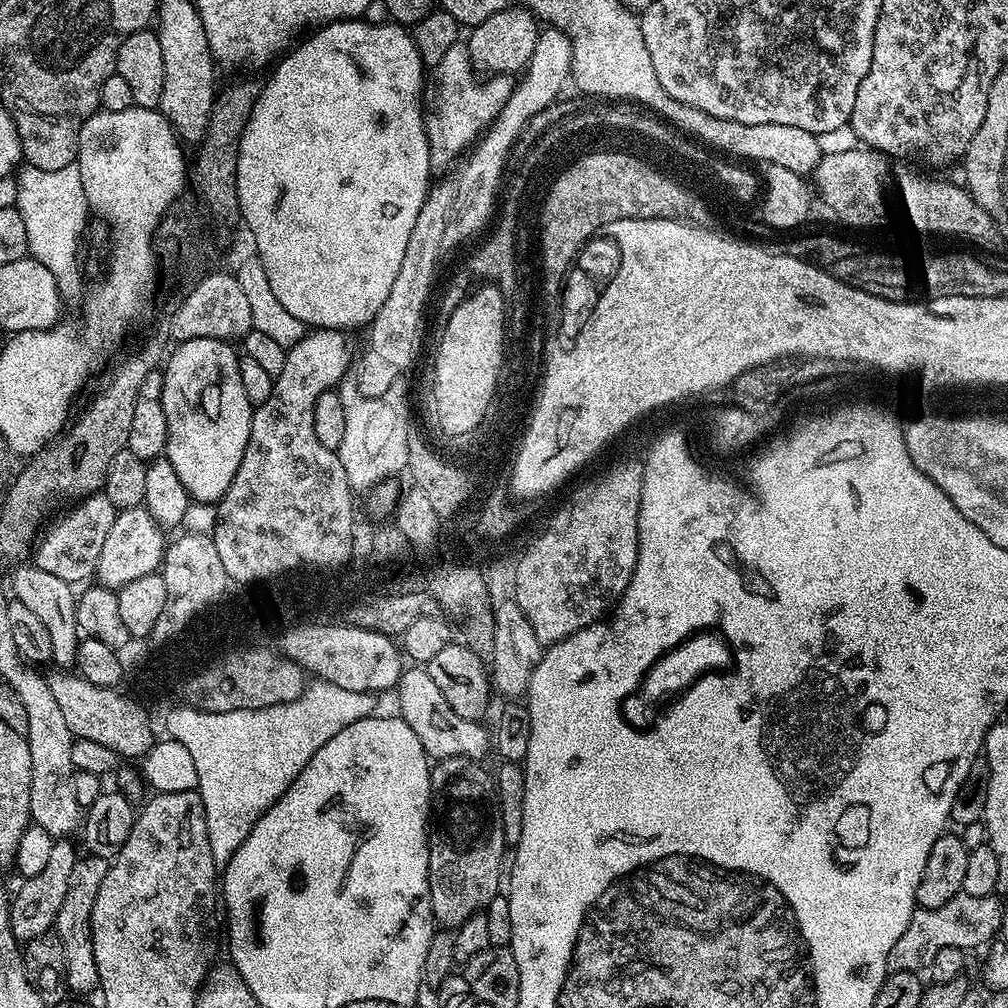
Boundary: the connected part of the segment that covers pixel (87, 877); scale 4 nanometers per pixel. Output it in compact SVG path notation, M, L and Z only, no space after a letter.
M88 854L85 857L85 860L84 857L77 859L74 872L70 874L66 898L54 925L55 935L64 943L64 961L68 967L65 976L67 991L80 998L91 997L91 992L95 993L100 987L98 966L92 953L92 907L94 898L98 898L98 886L102 886L102 878L106 878L110 867L109 861L98 856Z

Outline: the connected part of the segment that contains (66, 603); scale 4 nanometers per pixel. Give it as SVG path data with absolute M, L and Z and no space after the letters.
M16 566L12 572L11 595L22 606L26 606L35 616L42 618L42 626L50 633L51 663L60 670L72 670L76 666L78 646L82 633L76 617L76 597L73 585L62 582L54 574L46 574L46 570L35 566Z

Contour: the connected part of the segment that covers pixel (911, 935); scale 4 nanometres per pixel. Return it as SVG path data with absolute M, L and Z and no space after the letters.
M961 891L946 906L937 908L917 907L910 918L910 926L902 933L902 938L894 942L894 950L890 950L888 966L892 972L915 972L927 969L934 962L934 954L947 948L963 948L971 950L979 944L987 945L1000 931L1000 923L1006 914L1006 908L1000 905L999 895L971 896Z

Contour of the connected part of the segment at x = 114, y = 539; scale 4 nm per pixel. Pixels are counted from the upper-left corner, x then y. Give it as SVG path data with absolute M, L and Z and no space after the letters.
M144 506L117 511L114 526L102 546L102 558L96 567L95 579L105 588L125 588L134 578L146 578L164 563L165 533Z

